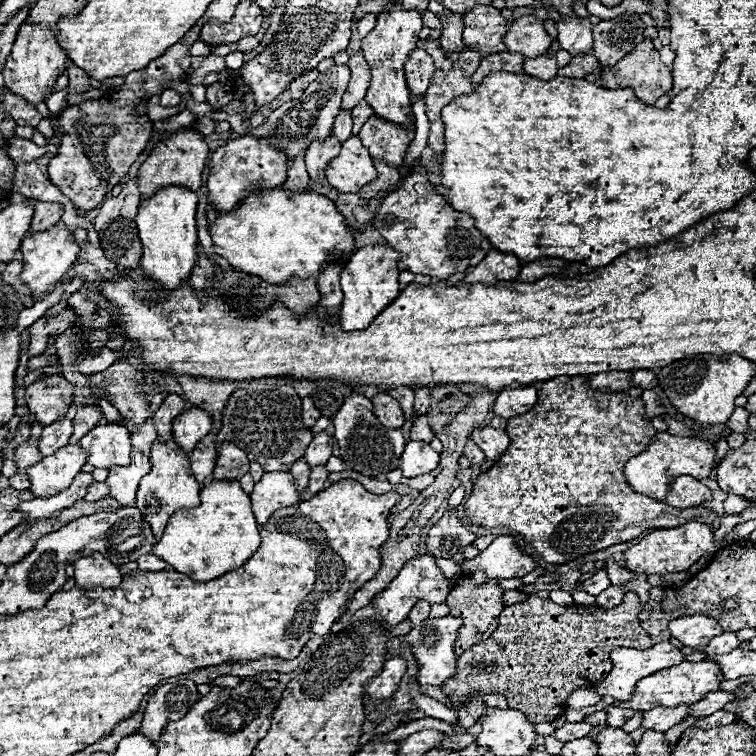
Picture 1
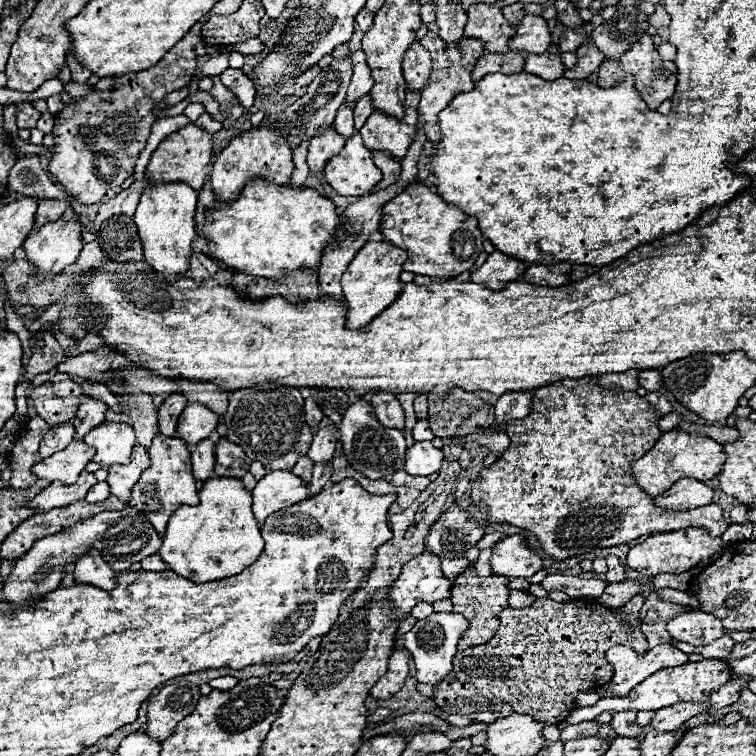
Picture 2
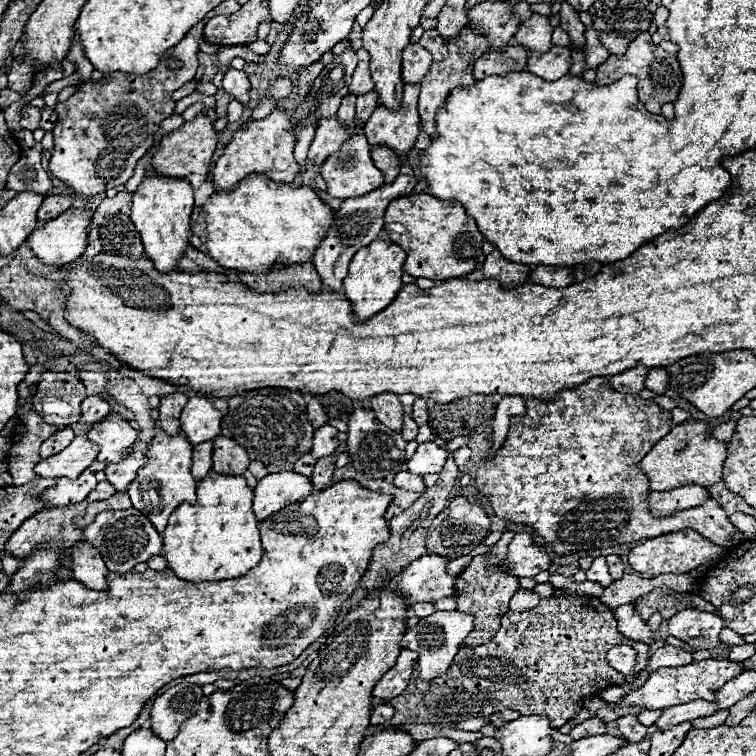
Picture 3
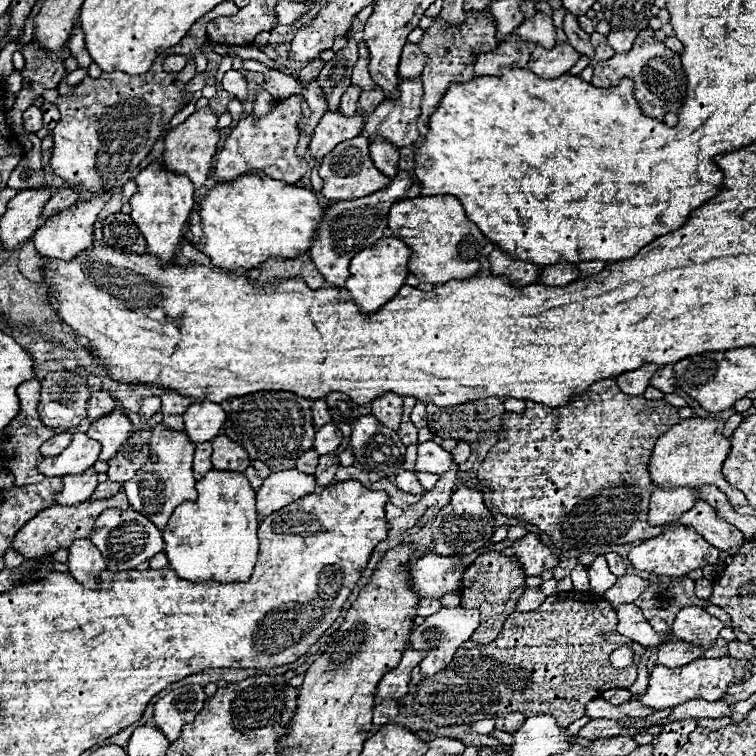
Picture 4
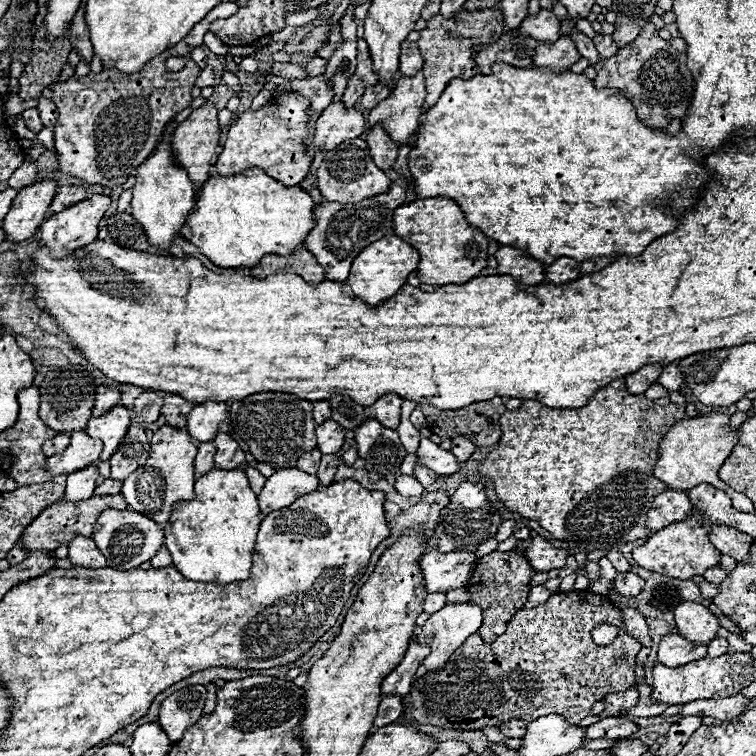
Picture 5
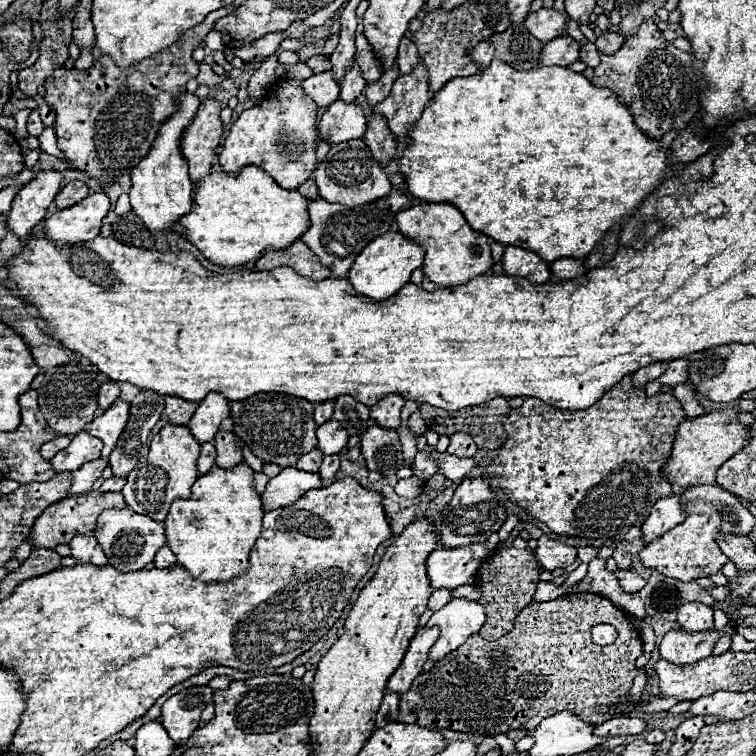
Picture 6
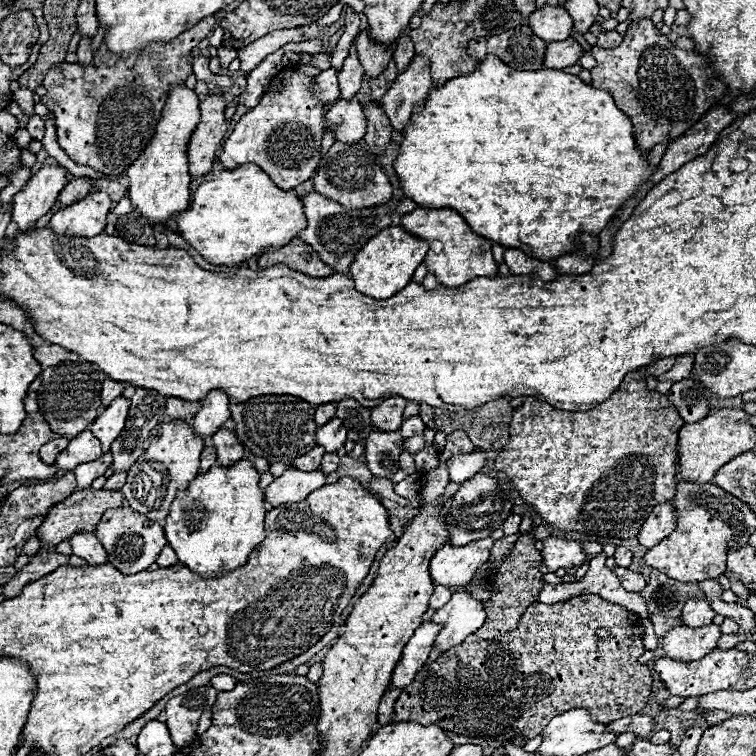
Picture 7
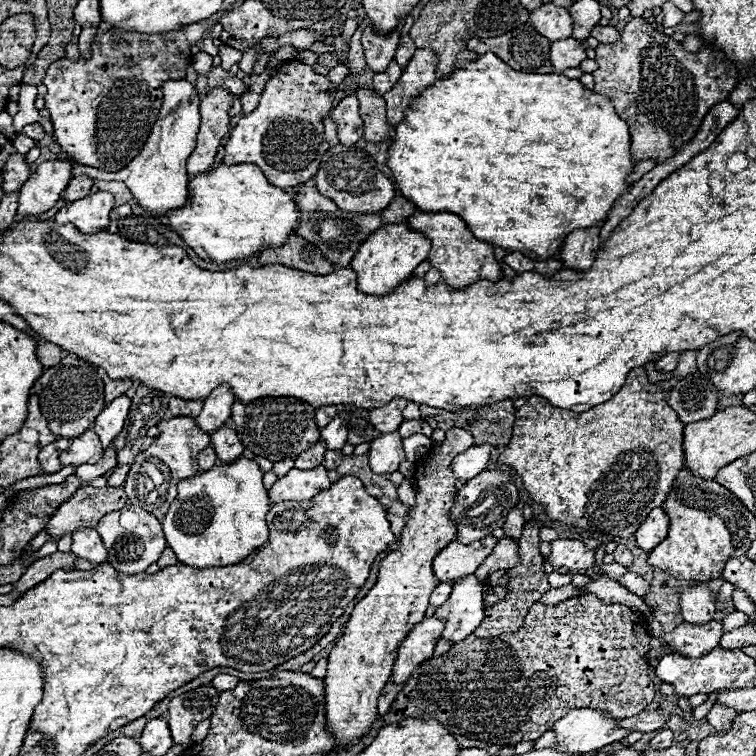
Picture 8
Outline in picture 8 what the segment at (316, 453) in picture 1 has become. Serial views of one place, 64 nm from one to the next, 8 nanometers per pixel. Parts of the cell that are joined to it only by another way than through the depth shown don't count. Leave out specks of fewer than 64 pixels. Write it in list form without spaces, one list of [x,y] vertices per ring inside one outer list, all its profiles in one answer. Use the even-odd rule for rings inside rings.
[[[336,416],[336,418],[332,418],[332,422],[330,422],[328,426],[324,426],[322,432],[320,432],[320,438],[326,442],[326,446],[328,446],[330,450],[338,450],[338,448],[342,448],[342,446],[346,444],[348,430],[346,430],[346,426],[344,426],[342,422],[344,422],[344,420],[342,420],[340,416]]]

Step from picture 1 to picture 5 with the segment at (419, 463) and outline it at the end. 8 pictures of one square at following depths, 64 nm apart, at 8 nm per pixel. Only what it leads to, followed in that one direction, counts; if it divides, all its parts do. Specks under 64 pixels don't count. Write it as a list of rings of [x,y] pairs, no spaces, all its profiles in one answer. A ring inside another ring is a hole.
[[[428,438],[420,440],[420,448],[418,448],[418,458],[422,460],[424,466],[432,468],[438,476],[452,476],[456,472],[460,472],[462,464],[456,460],[454,454],[440,450],[438,444],[430,442]]]

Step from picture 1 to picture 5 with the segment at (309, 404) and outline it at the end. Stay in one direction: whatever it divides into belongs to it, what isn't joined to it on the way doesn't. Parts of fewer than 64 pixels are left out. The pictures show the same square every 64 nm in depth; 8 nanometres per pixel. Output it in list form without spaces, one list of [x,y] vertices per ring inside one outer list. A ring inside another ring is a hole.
[[[322,400],[322,402],[316,402],[316,404],[314,404],[314,422],[316,422],[316,424],[322,424],[322,422],[326,422],[330,416],[332,416],[330,402]]]

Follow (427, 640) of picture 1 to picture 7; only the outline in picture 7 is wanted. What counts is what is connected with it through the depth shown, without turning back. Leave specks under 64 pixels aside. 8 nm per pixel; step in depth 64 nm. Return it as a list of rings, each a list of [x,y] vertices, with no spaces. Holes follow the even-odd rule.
[[[458,586],[448,604],[444,604],[436,614],[432,616],[432,622],[442,622],[444,628],[436,638],[436,648],[450,650],[452,646],[458,646],[466,640],[466,636],[474,634],[486,618],[486,612],[482,608],[482,602],[472,598],[466,592],[466,586]]]

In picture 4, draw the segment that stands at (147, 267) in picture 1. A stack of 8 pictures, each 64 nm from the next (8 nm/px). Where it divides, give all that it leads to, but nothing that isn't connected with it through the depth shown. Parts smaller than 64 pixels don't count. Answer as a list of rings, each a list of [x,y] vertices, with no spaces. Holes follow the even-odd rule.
[[[160,158],[150,162],[146,168],[138,172],[136,184],[138,190],[130,198],[130,206],[132,206],[130,216],[134,218],[136,226],[144,234],[148,252],[158,256],[162,264],[168,264],[174,258],[174,250],[180,246],[182,228],[188,222],[188,216],[194,208],[194,186],[186,176],[166,170]]]

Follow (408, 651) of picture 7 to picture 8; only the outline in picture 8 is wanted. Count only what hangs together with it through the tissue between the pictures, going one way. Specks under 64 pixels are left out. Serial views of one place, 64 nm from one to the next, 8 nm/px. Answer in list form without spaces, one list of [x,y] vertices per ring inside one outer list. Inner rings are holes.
[[[424,618],[420,624],[416,624],[408,636],[398,646],[398,658],[392,670],[394,682],[406,682],[410,674],[420,666],[426,658],[434,654],[434,646],[440,640],[440,634],[446,626],[446,620],[442,618]]]

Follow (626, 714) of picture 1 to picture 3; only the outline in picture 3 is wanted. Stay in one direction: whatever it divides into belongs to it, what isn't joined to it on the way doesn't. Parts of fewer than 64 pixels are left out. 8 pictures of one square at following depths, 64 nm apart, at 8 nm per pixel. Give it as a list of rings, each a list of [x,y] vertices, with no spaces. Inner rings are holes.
[[[622,716],[618,718],[618,730],[622,732],[622,736],[628,740],[628,742],[642,742],[646,740],[646,726],[642,726],[636,716]]]

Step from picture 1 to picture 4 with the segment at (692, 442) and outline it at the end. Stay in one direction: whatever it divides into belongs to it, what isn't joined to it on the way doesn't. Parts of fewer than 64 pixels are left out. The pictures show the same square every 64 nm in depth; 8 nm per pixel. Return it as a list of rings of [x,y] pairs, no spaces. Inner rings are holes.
[[[686,418],[674,424],[662,438],[658,438],[652,452],[652,460],[648,464],[652,482],[660,488],[696,488],[702,484],[714,484],[722,488],[732,506],[748,506],[746,496],[740,490],[732,488],[720,474],[722,462],[730,452],[730,438],[722,434],[724,422],[726,420],[722,418]]]

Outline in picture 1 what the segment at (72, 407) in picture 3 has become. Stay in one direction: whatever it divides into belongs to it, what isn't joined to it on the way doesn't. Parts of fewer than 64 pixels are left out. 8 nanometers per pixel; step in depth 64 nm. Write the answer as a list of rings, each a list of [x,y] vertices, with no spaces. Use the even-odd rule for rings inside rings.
[[[62,378],[62,386],[50,386],[48,382],[34,382],[26,388],[26,400],[30,412],[42,424],[52,424],[66,416],[68,408],[74,404],[70,386]]]

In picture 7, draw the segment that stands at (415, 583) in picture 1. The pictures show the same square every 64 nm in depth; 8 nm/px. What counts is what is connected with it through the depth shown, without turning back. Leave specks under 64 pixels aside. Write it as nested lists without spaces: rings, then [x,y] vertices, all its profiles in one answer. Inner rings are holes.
[[[492,538],[476,540],[466,546],[444,544],[430,560],[430,574],[434,578],[434,584],[450,588],[470,584],[478,566],[488,560],[492,546]]]

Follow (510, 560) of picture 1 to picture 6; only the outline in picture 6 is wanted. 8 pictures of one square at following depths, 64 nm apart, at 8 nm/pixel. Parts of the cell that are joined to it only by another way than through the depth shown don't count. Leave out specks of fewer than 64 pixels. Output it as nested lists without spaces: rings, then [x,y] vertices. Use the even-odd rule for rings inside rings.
[[[542,536],[538,540],[538,548],[534,550],[536,558],[540,562],[540,568],[552,572],[556,568],[568,568],[578,558],[578,548],[570,544],[562,544],[558,540]]]

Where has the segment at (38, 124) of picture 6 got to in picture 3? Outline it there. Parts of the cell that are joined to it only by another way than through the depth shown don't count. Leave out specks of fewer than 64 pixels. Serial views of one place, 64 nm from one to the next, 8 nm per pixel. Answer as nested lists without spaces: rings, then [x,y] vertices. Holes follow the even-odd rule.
[[[26,106],[22,110],[22,120],[20,120],[20,126],[24,130],[36,130],[40,124],[40,108],[34,108],[34,106]]]

